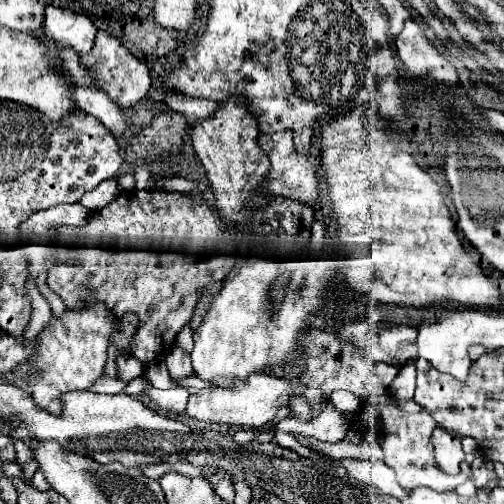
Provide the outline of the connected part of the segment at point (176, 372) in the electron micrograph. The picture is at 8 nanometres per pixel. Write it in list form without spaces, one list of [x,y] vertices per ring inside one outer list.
[[[174,346],[168,356],[165,358],[165,363],[170,370],[170,376],[172,378],[186,378],[186,376],[192,376],[194,374],[194,368],[190,364],[190,354],[184,352],[182,348]]]

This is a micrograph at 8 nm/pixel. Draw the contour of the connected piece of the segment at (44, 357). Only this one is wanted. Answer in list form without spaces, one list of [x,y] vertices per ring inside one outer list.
[[[94,304],[82,310],[68,310],[64,316],[54,316],[52,322],[38,336],[38,356],[30,358],[32,366],[40,370],[38,376],[30,376],[30,390],[36,404],[50,414],[60,414],[64,404],[60,400],[66,392],[86,390],[96,384],[96,380],[104,374],[106,350],[116,332],[118,320],[108,314],[102,304]]]

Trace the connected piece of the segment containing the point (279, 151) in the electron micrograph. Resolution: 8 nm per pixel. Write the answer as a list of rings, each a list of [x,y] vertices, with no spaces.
[[[282,130],[282,132],[274,132],[274,134],[260,134],[258,142],[260,142],[262,150],[270,158],[270,172],[264,178],[262,188],[264,188],[264,192],[276,194],[276,196],[284,196],[284,198],[294,198],[298,202],[304,202],[308,206],[314,206],[318,202],[318,196],[320,196],[316,166],[310,162],[308,156],[300,154],[294,148],[292,138],[294,138],[292,136],[292,130]]]

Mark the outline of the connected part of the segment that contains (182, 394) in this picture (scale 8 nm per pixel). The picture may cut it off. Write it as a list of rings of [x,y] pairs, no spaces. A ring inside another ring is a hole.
[[[176,388],[176,390],[150,390],[150,400],[164,412],[178,416],[186,412],[186,404],[188,404],[188,392],[184,388]]]

